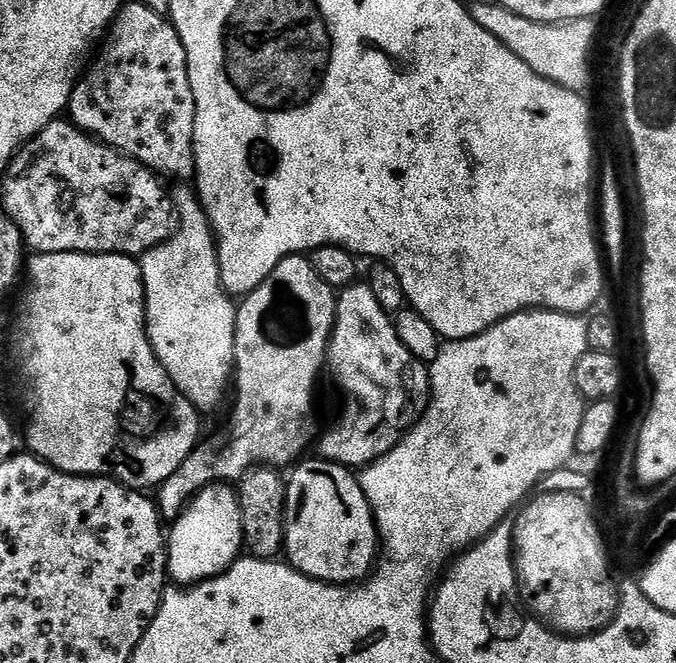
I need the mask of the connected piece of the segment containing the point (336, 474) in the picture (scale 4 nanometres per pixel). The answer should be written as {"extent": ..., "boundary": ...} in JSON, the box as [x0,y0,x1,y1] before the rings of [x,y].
{"extent":[284,459,378,584],"boundary":[[[315,459],[297,463],[291,469],[292,480],[290,476],[287,481],[288,508],[284,512],[284,552],[287,563],[310,578],[327,584],[359,584],[368,579],[378,560],[378,533],[372,507],[368,505],[359,479],[349,469],[331,460]]]}

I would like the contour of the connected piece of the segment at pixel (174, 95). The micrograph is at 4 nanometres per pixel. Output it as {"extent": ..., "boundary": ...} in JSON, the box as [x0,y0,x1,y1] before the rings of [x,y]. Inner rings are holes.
{"extent":[66,2,196,182],"boundary":[[[147,2],[125,3],[116,13],[116,19],[112,21],[95,56],[76,81],[72,97],[68,100],[66,112],[72,123],[89,136],[96,137],[100,143],[115,148],[131,160],[137,160],[157,177],[169,176],[172,180],[180,180],[176,182],[191,181],[196,174],[192,145],[196,103],[194,90],[190,86],[186,50],[171,19],[165,13],[154,11]]]}

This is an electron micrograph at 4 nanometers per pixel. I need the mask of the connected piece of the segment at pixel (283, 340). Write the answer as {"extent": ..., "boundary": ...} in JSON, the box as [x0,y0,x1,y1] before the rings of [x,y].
{"extent":[155,254,337,522],"boundary":[[[297,254],[278,262],[274,274],[270,274],[262,286],[239,301],[236,309],[234,365],[236,409],[232,412],[232,429],[225,440],[197,444],[188,461],[178,466],[178,470],[174,470],[174,474],[170,474],[170,478],[166,478],[166,482],[160,485],[155,501],[165,521],[175,522],[188,507],[189,499],[207,485],[239,481],[245,472],[251,472],[257,466],[284,470],[284,467],[287,469],[295,465],[305,455],[303,452],[307,450],[308,443],[314,440],[312,403],[316,400],[316,383],[320,380],[320,371],[323,373],[326,368],[332,328],[336,325],[337,299],[337,293],[329,284],[318,278],[311,259],[307,255]]]}

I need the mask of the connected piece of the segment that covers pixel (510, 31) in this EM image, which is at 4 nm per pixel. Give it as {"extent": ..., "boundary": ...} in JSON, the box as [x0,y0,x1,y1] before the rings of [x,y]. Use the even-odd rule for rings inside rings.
{"extent":[470,2,596,88],"boundary":[[[498,2],[471,5],[470,11],[478,26],[494,34],[494,38],[514,50],[514,54],[518,54],[518,58],[522,58],[522,62],[526,62],[526,66],[530,66],[530,70],[534,70],[542,78],[560,81],[571,85],[571,88],[580,88],[584,84],[590,63],[588,51],[591,50],[592,39],[596,36],[595,19],[571,20],[565,24],[539,24],[506,10]]]}

